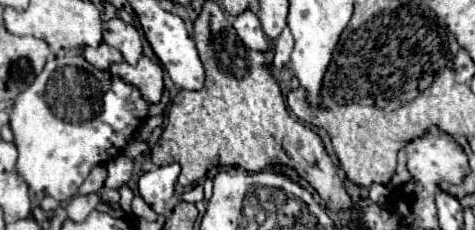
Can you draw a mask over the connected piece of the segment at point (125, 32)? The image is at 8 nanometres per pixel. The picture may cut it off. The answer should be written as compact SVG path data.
M110 19L104 25L104 43L118 49L126 63L134 65L142 57L142 39L134 25L124 23L122 19Z

